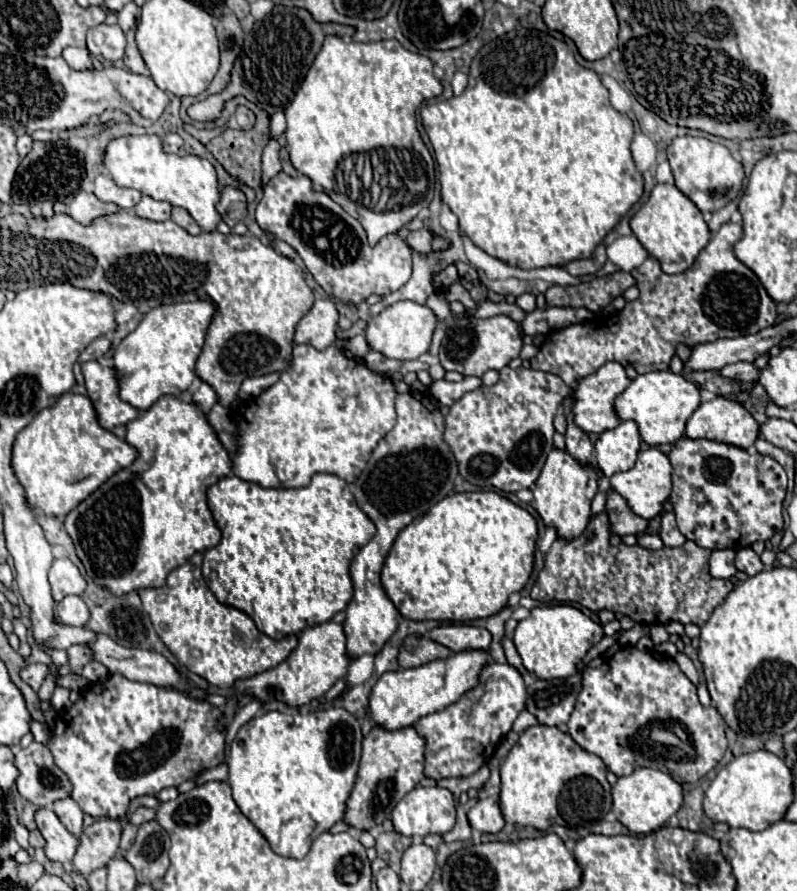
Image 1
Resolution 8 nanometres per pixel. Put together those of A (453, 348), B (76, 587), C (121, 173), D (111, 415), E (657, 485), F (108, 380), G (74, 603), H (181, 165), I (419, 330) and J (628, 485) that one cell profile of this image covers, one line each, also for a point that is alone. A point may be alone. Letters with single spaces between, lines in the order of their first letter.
A
B
C H
D F
E J
G
I

